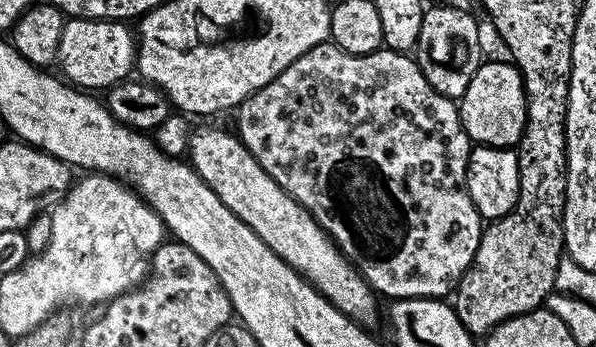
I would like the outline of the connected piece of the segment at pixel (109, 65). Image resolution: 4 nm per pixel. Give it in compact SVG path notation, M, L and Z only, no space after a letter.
M66 19L56 58L56 63L61 64L60 75L81 90L108 90L122 80L130 79L137 62L139 44L134 29L132 32L129 28L132 27L120 20Z

